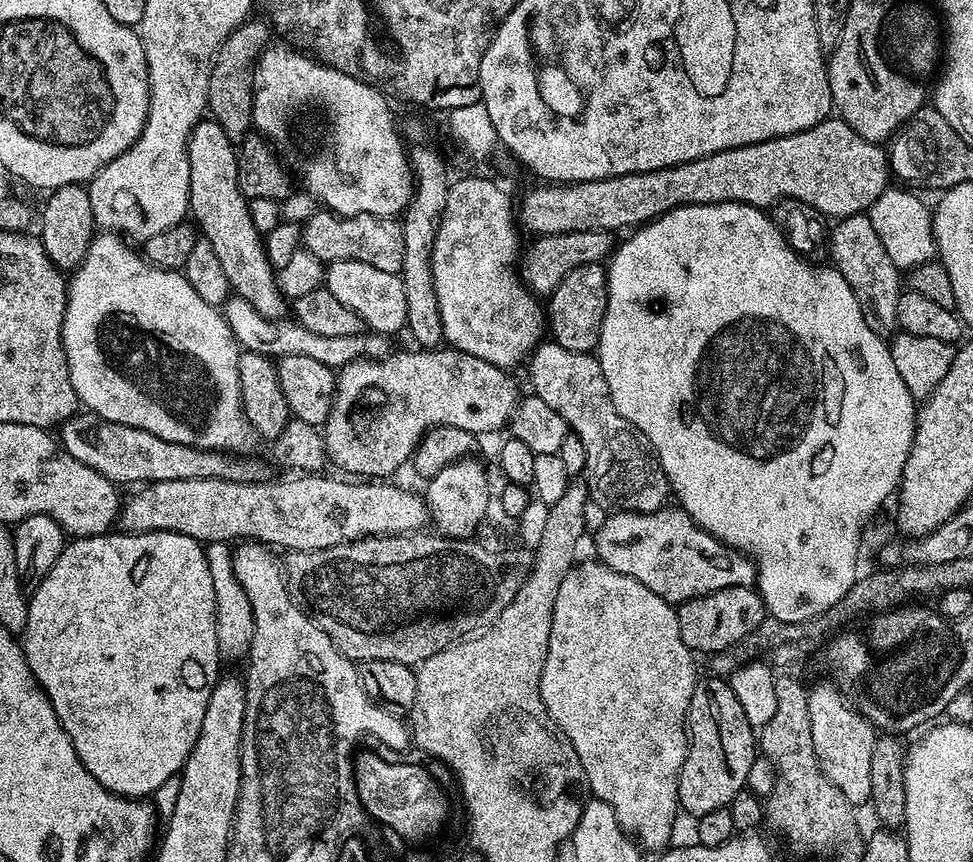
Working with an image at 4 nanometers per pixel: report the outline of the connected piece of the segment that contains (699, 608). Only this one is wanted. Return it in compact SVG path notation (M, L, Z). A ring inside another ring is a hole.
M755 587L723 588L714 590L714 594L690 598L676 608L676 617L682 642L686 642L686 646L692 649L693 653L711 654L742 642L742 638L749 636L765 620L766 609L764 600Z

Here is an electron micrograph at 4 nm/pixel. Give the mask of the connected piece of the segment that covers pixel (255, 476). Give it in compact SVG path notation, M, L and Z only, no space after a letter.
M87 410L77 411L75 416L59 425L58 443L71 457L98 471L117 486L206 478L253 484L270 476L262 461L247 460L247 455L206 451L192 444L166 442L166 438L158 438L141 428L104 420Z

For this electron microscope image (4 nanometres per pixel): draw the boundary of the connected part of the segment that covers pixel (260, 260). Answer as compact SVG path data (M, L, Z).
M205 118L194 126L188 139L188 210L199 235L214 246L214 254L218 254L218 263L226 274L229 289L250 302L266 319L278 320L285 315L286 301L280 293L280 283L276 281L277 269L268 261L264 250L262 234L250 219L249 199L238 186L237 151L237 145L216 120Z

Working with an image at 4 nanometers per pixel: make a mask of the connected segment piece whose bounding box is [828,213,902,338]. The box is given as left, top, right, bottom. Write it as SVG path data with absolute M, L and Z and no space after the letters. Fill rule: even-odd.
M865 213L839 219L830 236L828 254L833 267L839 269L851 290L859 300L862 318L870 330L885 338L891 337L898 328L898 298L902 291L902 274L894 266L882 240L875 233L873 223Z

